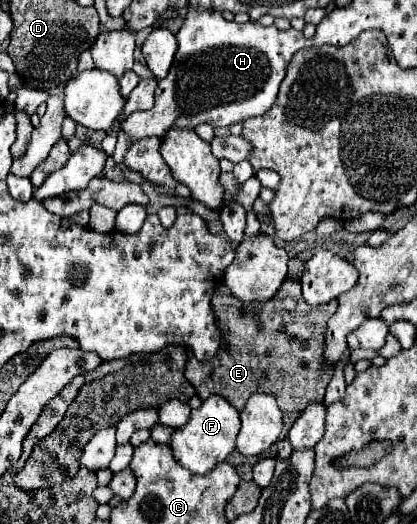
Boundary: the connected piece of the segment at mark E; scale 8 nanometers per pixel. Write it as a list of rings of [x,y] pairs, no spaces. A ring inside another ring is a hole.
[[[286,279],[278,293],[272,297],[272,301],[266,303],[242,303],[238,301],[226,285],[218,285],[212,295],[212,307],[218,317],[218,327],[222,331],[222,345],[214,361],[208,365],[202,365],[198,359],[194,359],[188,351],[188,365],[186,365],[186,379],[194,385],[198,397],[204,401],[210,395],[222,395],[226,397],[238,411],[246,407],[246,401],[254,393],[268,393],[274,395],[278,401],[278,407],[284,413],[302,411],[310,401],[324,399],[324,391],[328,387],[328,381],[332,379],[332,367],[324,359],[326,349],[326,325],[328,319],[336,313],[336,301],[330,301],[322,307],[310,307],[306,305],[300,283]]]

